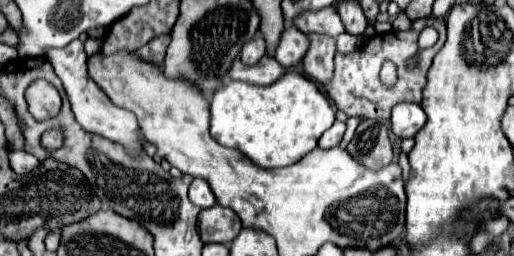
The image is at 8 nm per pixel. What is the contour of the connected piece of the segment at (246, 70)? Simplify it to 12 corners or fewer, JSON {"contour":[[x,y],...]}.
{"contour":[[237,57],[229,77],[249,85],[271,85],[285,69],[263,57],[257,65],[243,65]]}

